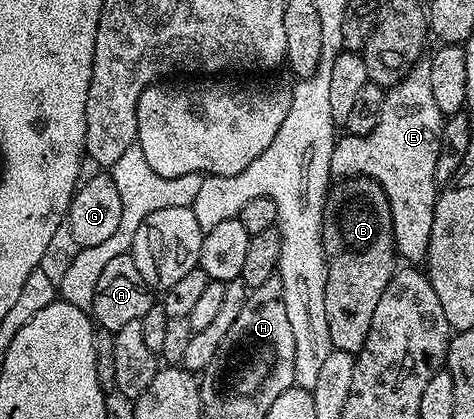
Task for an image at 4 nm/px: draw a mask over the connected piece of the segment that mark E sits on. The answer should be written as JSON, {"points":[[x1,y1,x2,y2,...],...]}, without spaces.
{"points":[[422,58,399,83,388,89,383,106,376,112,375,130,366,136,342,135,334,139,331,150,330,177,369,176,387,194,393,219,393,246,405,262,424,261,431,238,431,222,435,218,435,202,439,185,435,178,435,162,439,162,439,146,446,116,439,110,431,91,431,62]]}

